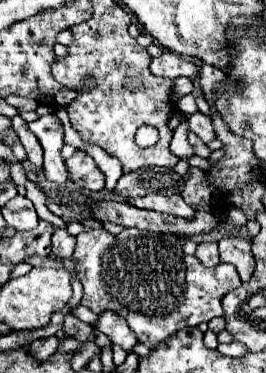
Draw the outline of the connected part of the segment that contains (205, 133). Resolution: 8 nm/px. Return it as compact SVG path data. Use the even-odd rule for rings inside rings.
M195 112L191 114L189 118L189 128L203 140L203 142L211 142L215 138L215 132L213 132L213 124L211 124L211 118L203 112Z

